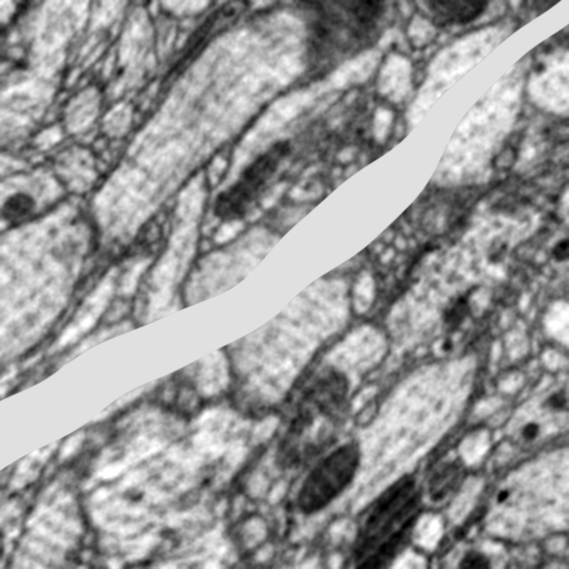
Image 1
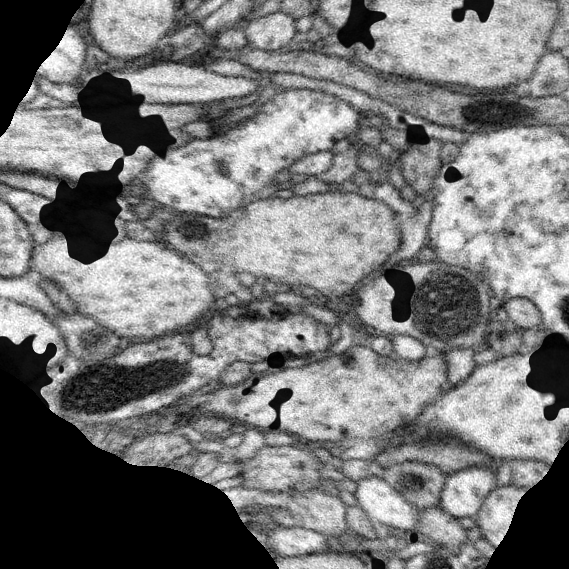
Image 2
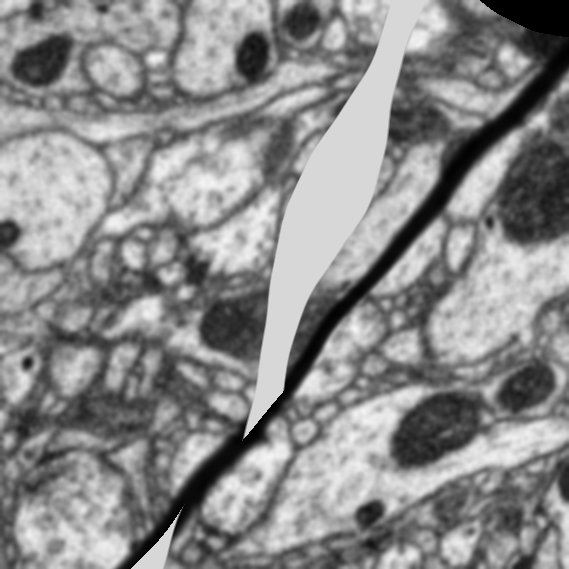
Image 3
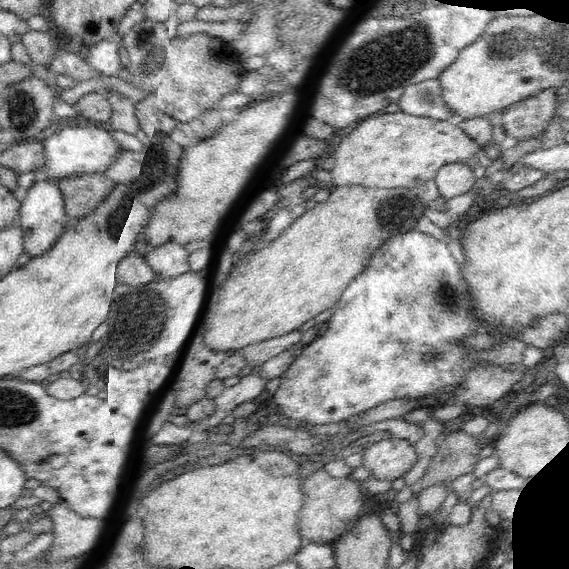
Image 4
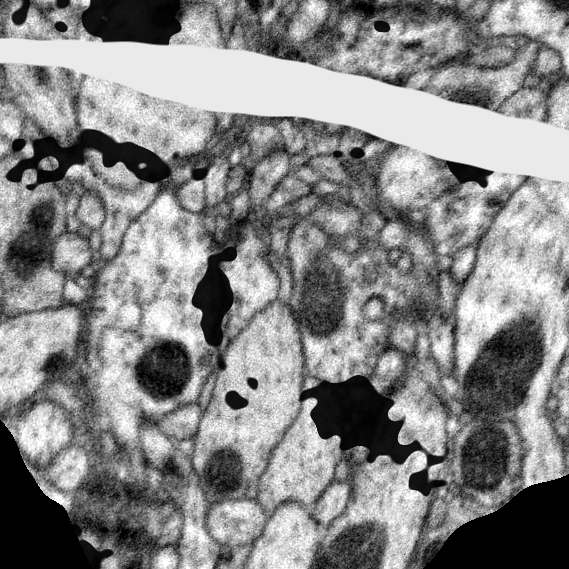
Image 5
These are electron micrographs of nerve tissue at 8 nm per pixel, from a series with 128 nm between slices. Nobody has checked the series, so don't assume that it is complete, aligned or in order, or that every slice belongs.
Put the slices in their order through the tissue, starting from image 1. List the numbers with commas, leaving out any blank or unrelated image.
1, 2, 4, 5, 3

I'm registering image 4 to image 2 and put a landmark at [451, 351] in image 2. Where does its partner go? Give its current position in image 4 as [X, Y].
[125, 289]

